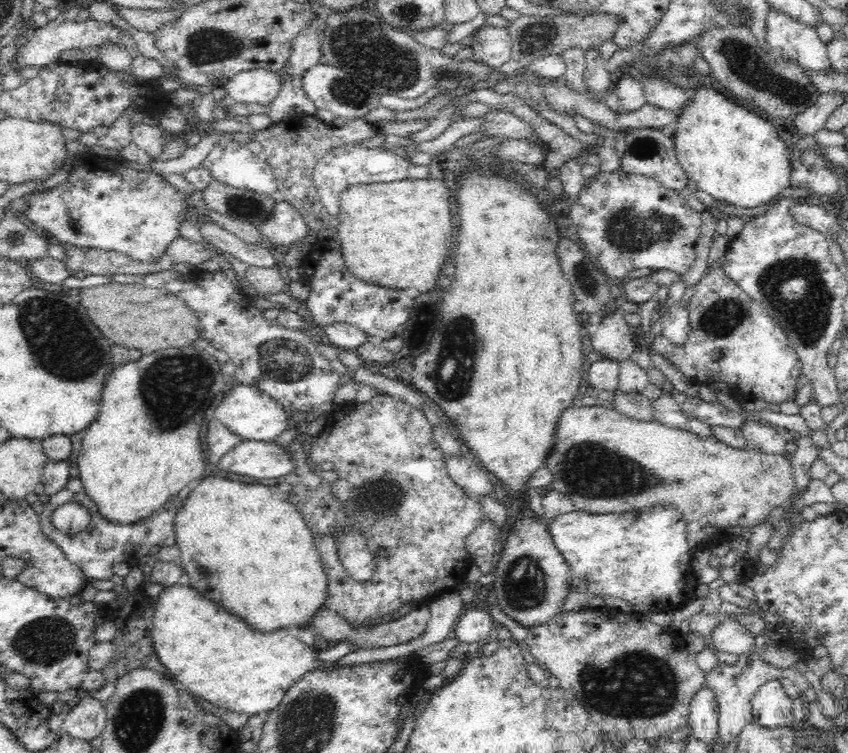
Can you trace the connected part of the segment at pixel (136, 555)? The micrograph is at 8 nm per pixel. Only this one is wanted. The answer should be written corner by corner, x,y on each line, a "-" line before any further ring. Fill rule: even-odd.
78,475
71,476
60,492
50,496
39,517
41,518
41,529
45,537
57,544
64,551
66,558
82,569
82,573
87,576
88,580
110,580
114,576
112,571
114,564
126,562
130,567
138,566
140,558
146,556
152,546
165,547
175,544
174,519
182,503
178,496
172,496
148,518
143,518
141,521
132,524
112,523
98,514
98,507
94,505
94,502
90,501
88,493
82,488
82,479
-
66,502
78,502
90,511
90,524
88,524
86,530
68,536
68,534
56,529
51,523
51,514
58,506
62,506

